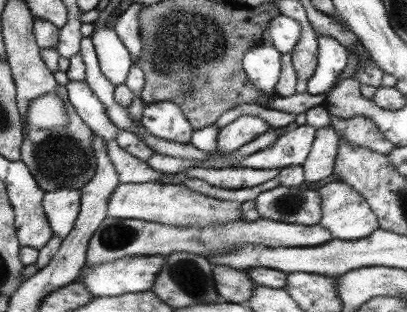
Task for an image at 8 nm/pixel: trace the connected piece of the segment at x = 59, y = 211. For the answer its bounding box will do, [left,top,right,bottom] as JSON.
[42,189,80,240]

